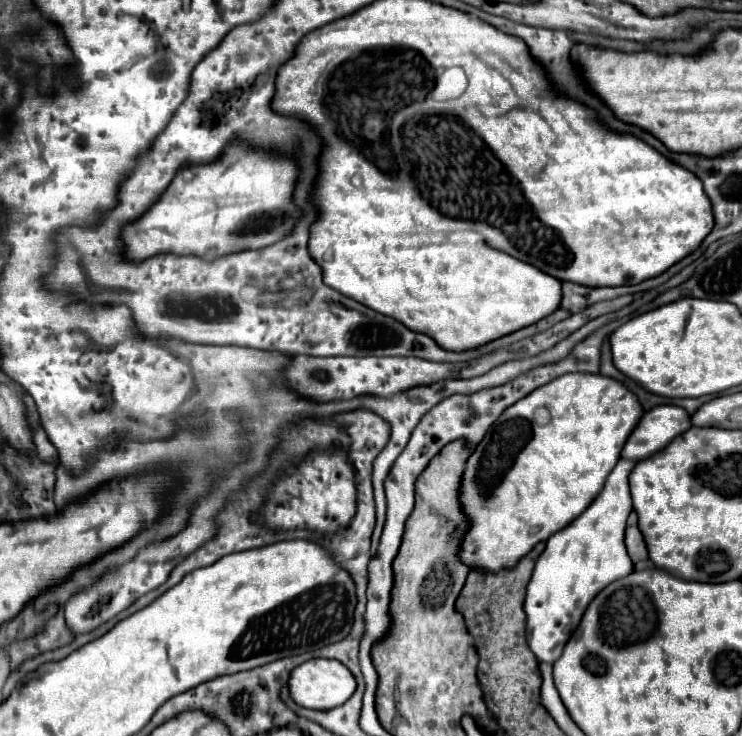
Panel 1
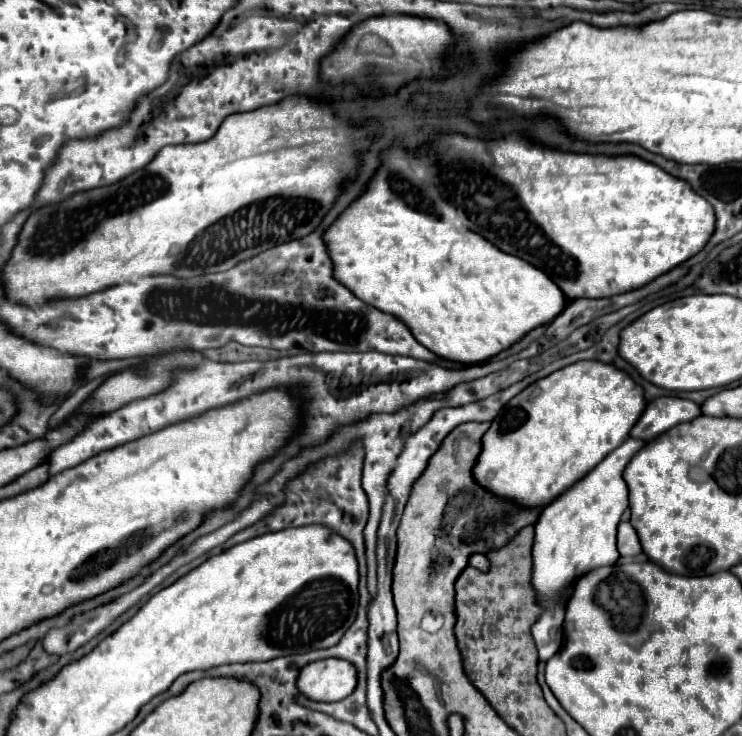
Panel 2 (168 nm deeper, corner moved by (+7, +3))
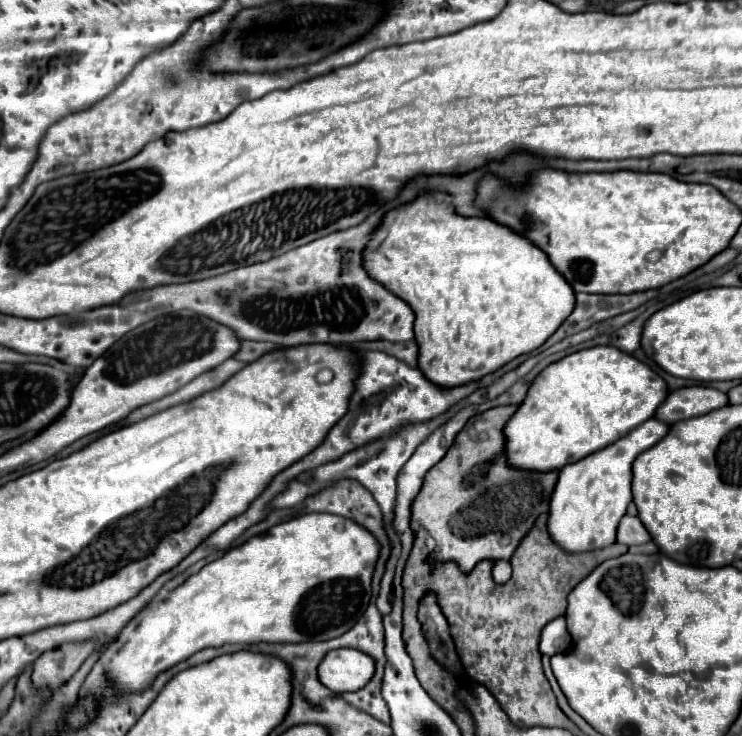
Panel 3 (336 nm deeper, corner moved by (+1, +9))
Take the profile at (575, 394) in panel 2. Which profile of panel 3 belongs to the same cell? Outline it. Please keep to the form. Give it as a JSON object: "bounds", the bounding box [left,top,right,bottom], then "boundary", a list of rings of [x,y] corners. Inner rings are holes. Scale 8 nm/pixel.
{"bounds":[504,346,666,472],"boundary":[[[594,346],[574,352],[544,368],[530,384],[524,402],[504,428],[506,458],[512,468],[526,468],[532,472],[550,472],[550,468],[562,470],[564,466],[578,462],[588,454],[606,448],[608,444],[614,444],[618,438],[652,418],[666,394],[666,382],[652,372],[650,366],[614,346]]]}

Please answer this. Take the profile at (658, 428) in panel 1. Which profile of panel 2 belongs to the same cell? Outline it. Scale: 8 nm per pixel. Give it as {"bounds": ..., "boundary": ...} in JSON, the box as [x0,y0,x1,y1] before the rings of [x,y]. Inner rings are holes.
{"bounds":[632,396,702,440],"boundary":[[[662,396],[648,404],[644,414],[640,416],[638,424],[632,428],[632,436],[640,440],[652,440],[662,432],[670,430],[676,424],[690,422],[702,414],[700,404],[678,398],[678,396]]]}

